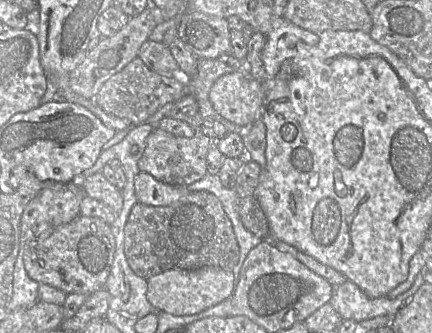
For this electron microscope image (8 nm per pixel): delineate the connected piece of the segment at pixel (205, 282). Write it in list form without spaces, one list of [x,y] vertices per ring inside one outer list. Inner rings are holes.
[[[216,266],[198,269],[170,269],[147,279],[147,299],[158,311],[176,316],[193,315],[210,308],[233,295],[233,270]]]

